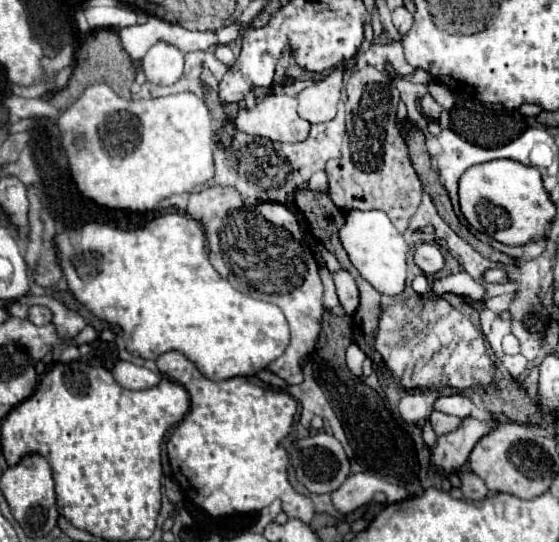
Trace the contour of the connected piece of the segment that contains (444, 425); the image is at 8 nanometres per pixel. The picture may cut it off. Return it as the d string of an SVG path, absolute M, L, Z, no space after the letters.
M434 410L432 416L430 416L430 424L432 424L432 428L436 430L436 434L442 436L442 434L448 434L448 432L456 430L456 428L460 426L460 418Z

